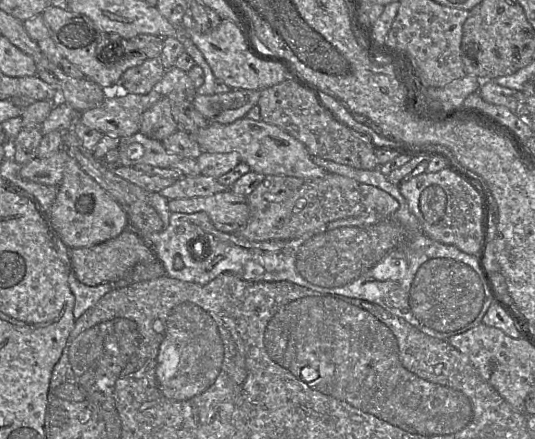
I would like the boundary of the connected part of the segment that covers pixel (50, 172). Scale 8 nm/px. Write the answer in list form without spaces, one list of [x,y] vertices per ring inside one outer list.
[[[62,148],[50,157],[31,160],[21,166],[20,177],[35,183],[58,186],[63,178],[65,164],[69,159],[69,154]]]

